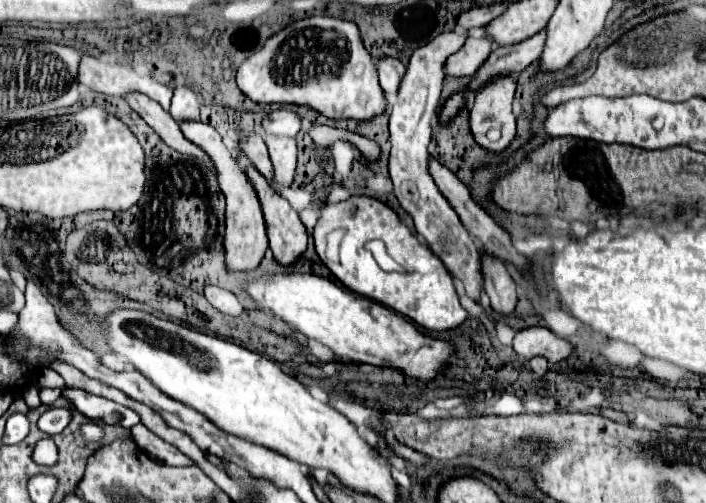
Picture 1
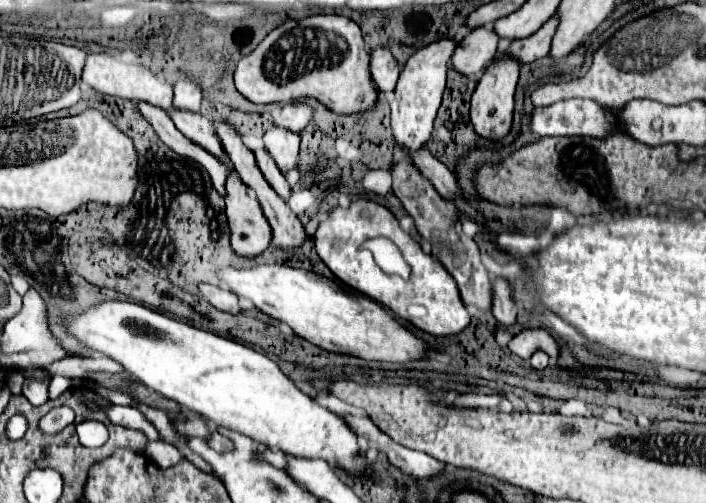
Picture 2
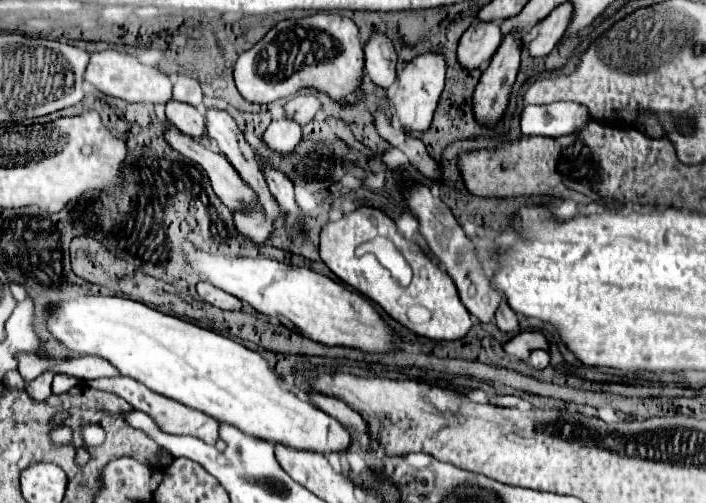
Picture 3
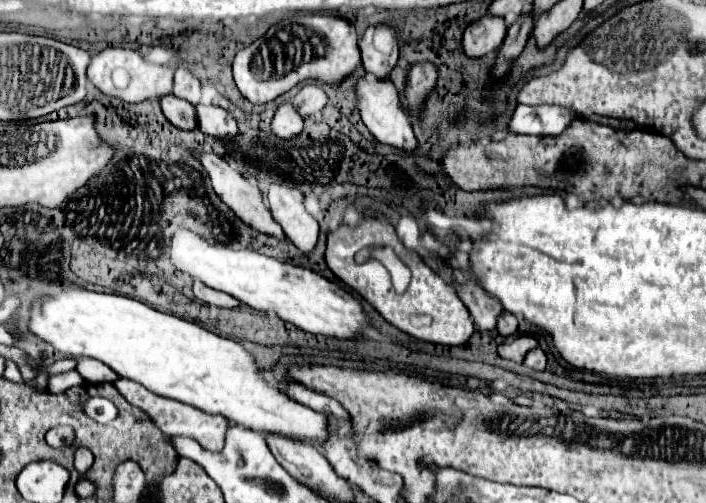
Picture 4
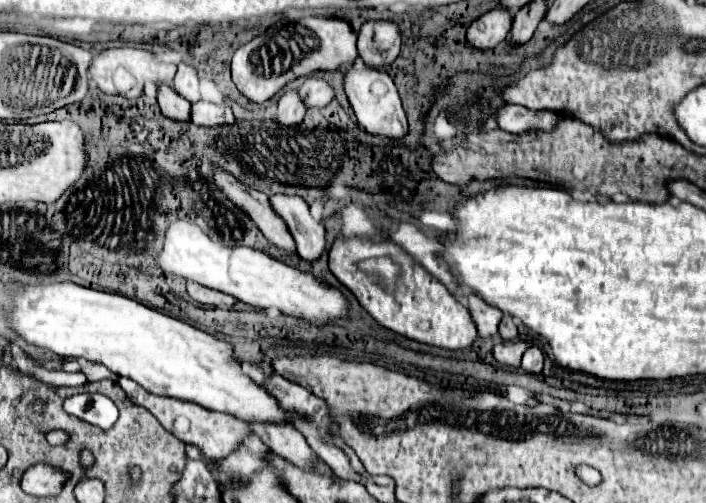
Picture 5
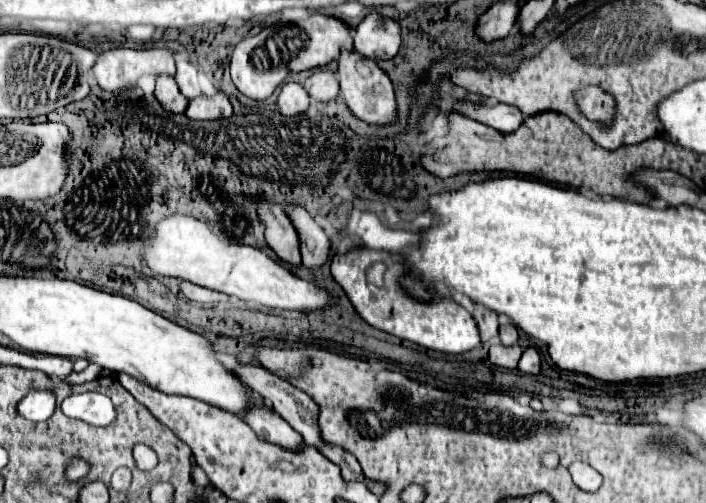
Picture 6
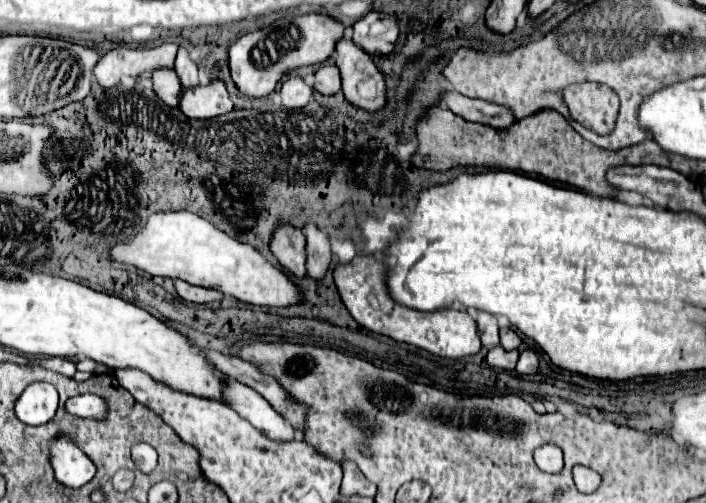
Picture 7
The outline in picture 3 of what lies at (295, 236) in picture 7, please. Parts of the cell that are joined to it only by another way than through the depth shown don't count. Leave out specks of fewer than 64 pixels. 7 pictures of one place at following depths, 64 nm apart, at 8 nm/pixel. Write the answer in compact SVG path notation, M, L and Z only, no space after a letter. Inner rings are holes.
M172 128L166 134L166 140L176 150L180 150L180 154L198 162L208 172L208 178L212 182L212 188L214 188L216 196L228 206L230 212L236 212L236 208L240 208L240 204L248 204L248 202L252 202L260 208L260 202L256 200L256 192L252 192L252 188L248 188L242 182L240 174L226 160L226 156L222 152L200 146L192 138L180 134L176 128Z

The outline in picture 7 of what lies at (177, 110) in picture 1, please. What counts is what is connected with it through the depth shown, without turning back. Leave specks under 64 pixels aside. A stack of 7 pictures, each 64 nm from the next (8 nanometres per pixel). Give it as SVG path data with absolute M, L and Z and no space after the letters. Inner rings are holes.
M180 46L178 50L178 56L176 56L176 64L174 64L176 72L178 72L178 78L182 82L182 86L196 86L198 84L198 66L196 62L190 58L188 50L184 46Z

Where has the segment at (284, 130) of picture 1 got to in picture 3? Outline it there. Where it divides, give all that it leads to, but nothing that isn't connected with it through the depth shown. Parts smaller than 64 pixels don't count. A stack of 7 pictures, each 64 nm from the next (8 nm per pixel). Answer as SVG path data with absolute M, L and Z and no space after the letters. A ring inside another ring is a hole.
M312 88L300 90L300 92L298 92L296 96L292 96L292 98L288 100L288 104L284 106L286 114L288 114L290 118L294 118L300 126L308 124L320 108L322 108L322 104L320 104L320 100L318 100L318 92L312 90Z

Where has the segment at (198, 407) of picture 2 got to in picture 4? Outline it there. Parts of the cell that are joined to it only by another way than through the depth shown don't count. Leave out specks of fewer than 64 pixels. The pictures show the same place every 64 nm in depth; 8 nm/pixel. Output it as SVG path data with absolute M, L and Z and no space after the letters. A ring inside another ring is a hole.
M68 288L56 294L38 296L36 300L32 300L26 328L32 336L54 346L54 350L62 352L64 356L96 358L104 362L106 366L110 366L118 376L130 378L158 396L176 398L184 404L196 406L210 414L222 414L230 422L242 424L246 428L284 434L284 436L300 438L306 442L324 442L328 436L326 416L310 408L304 408L302 404L290 400L278 388L268 386L258 376L258 366L254 364L254 358L250 356L250 352L246 352L238 342L212 334L194 322L182 320L172 314L158 312L138 300L132 300L120 294L100 294L100 292L84 290L84 288Z

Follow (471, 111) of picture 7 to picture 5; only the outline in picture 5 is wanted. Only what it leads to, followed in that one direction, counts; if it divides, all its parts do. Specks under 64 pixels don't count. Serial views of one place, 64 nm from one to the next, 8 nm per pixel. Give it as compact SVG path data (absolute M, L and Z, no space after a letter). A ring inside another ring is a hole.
M506 104L496 112L496 124L500 130L510 132L510 134L522 134L526 130L534 130L534 128L544 128L544 130L552 130L556 126L556 118L560 114L550 112L550 110L540 110L540 112L532 112L528 108L522 106L514 106L514 104Z

